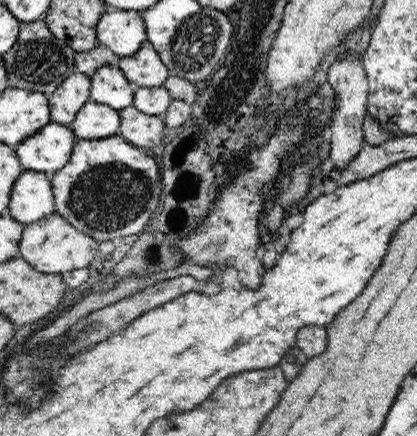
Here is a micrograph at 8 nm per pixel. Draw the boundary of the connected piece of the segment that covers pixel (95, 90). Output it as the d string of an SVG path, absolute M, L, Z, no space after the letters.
M107 64L91 77L90 99L96 104L106 104L120 112L133 106L136 87L115 64Z

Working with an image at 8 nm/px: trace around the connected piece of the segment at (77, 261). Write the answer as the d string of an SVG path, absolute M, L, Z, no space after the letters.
M53 213L38 222L27 224L18 248L21 258L26 259L32 269L42 273L62 274L68 270L87 267L96 255L100 254L98 244L90 235L78 231L62 216Z

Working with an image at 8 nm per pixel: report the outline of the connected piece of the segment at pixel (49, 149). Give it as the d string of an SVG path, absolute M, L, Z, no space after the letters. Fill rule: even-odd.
M50 122L31 138L15 146L24 170L51 175L70 160L76 137L69 125Z

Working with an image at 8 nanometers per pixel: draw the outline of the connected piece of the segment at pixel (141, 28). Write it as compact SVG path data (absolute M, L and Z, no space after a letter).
M108 9L97 26L99 44L110 47L118 56L132 56L146 40L146 25L141 12Z

